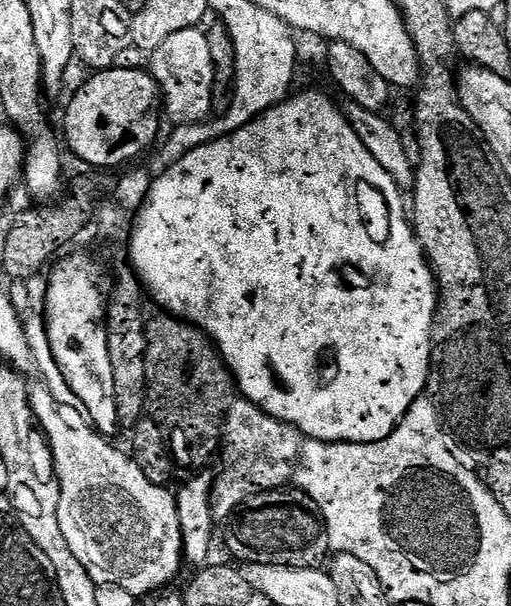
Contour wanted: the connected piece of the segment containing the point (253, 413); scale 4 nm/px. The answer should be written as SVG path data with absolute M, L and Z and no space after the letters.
M239 400L226 417L224 442L226 463L222 466L222 475L212 482L212 505L218 520L228 517L230 513L233 515L256 494L285 487L293 479L298 459L302 457L304 438L295 426L264 414L262 407L252 402Z

